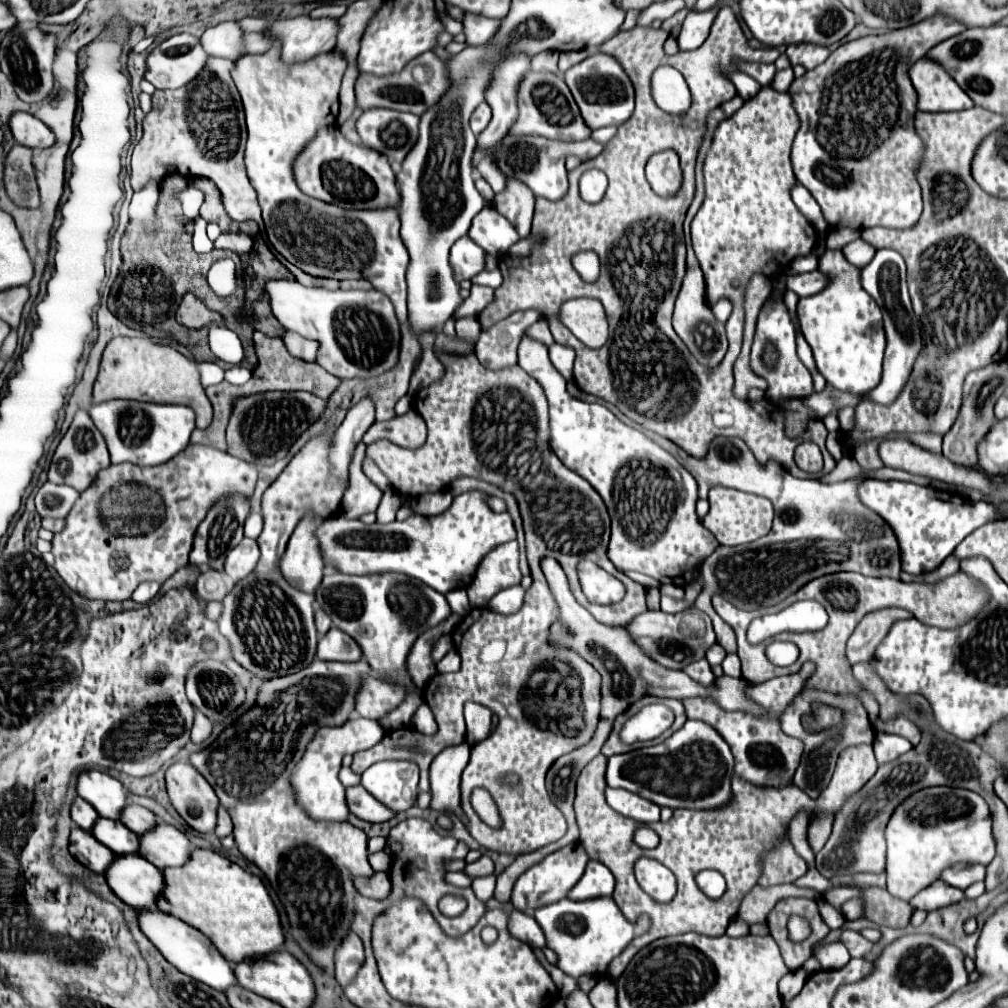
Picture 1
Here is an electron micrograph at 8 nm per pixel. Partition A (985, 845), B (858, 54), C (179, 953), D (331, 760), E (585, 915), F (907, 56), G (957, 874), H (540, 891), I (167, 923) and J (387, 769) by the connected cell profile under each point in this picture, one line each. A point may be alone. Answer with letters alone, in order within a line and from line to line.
A
B F
C I
D
E
G
H
J

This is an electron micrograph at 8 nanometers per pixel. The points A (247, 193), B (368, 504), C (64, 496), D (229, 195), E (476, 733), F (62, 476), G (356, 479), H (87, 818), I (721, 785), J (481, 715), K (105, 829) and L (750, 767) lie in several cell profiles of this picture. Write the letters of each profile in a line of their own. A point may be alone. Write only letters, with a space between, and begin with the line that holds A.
A D
B G
C
E J
F
H
I
K
L

